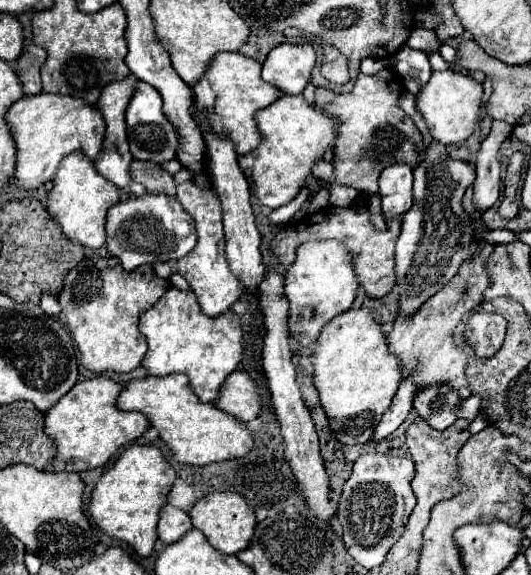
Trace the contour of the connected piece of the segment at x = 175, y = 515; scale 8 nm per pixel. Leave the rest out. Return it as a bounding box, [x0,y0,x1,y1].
[158,505,192,545]

